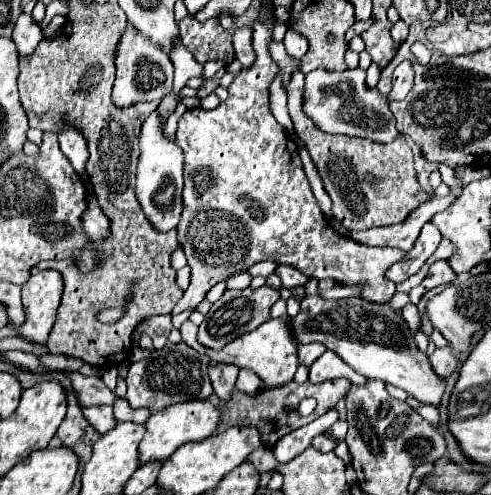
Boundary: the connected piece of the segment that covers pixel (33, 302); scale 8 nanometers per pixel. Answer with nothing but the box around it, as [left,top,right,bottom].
[19,270,63,344]

